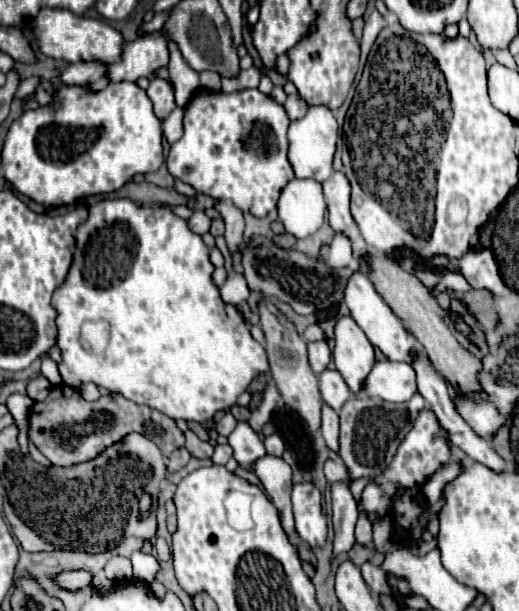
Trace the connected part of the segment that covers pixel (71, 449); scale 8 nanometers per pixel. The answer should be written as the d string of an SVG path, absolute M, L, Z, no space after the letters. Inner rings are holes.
M53 386L49 396L43 402L35 402L31 410L31 438L39 452L57 466L71 466L91 460L129 432L139 432L153 440L165 458L185 446L185 434L175 426L175 420L157 410L151 410L149 406L125 400L119 394L113 398L101 396L97 402L87 402L75 388Z

